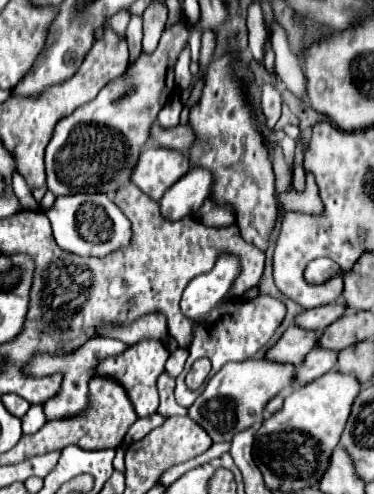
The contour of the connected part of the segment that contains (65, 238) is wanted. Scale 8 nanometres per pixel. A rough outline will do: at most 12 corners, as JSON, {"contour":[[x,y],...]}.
{"contour":[[104,193],[58,197],[54,239],[80,257],[128,247],[132,227]]}

